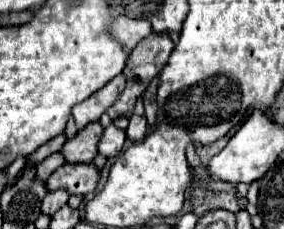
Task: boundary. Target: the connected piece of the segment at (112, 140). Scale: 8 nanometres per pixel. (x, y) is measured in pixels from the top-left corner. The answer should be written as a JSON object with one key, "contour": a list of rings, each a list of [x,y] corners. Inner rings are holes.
{"contour":[[[109,125],[97,143],[97,151],[99,151],[99,155],[111,159],[121,153],[123,145],[125,145],[125,131],[117,129],[115,125]]]}

